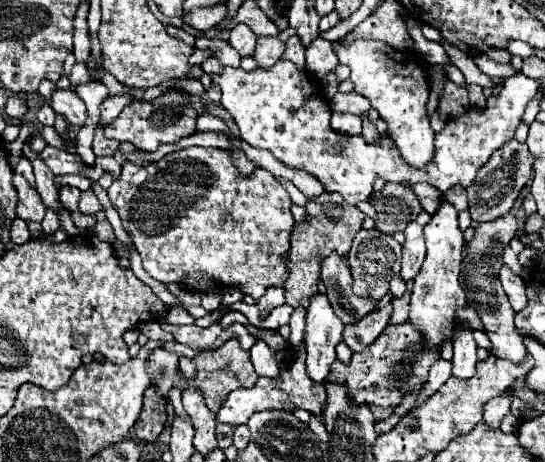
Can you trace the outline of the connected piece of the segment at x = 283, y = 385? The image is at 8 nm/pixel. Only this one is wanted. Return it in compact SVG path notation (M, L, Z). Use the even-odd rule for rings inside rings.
M301 346L299 356L291 356L289 354L287 358L289 358L289 370L283 370L279 380L259 378L257 384L251 390L233 390L229 394L229 398L223 402L221 410L217 412L215 424L217 426L221 426L221 424L237 426L237 424L245 424L253 412L259 412L259 410L281 410L281 408L283 410L289 410L289 412L293 408L305 408L311 414L319 416L319 420L321 420L321 410L325 406L327 394L325 394L325 388L321 384L315 384L307 376L307 372L305 372L305 348Z

